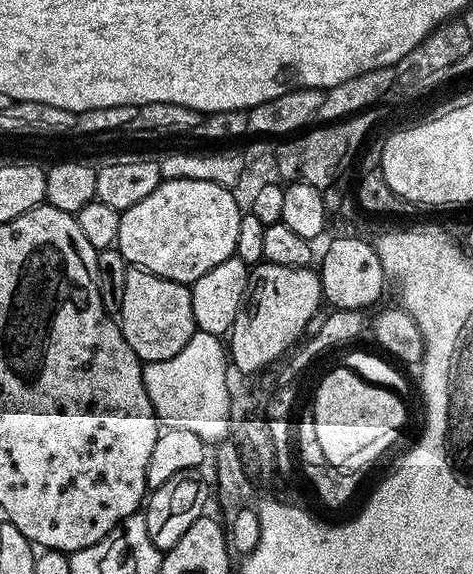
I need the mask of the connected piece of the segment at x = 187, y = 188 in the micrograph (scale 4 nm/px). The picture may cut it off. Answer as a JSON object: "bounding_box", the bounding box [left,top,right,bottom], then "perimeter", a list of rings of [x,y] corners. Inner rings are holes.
{"bounding_box":[115,178,242,284],"perimeter":[[[166,178],[151,196],[121,211],[115,248],[130,267],[192,284],[203,272],[211,272],[215,264],[234,257],[242,215],[230,187],[207,180]]]}

